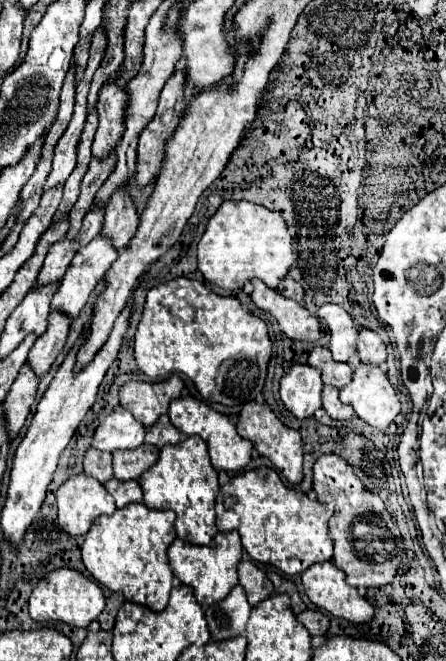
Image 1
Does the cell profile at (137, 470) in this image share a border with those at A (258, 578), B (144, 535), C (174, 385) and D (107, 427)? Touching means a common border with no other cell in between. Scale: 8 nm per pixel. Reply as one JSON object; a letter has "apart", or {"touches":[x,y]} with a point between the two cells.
{"A":"apart","B":"apart","C":"apart","D":{"touches":[127,449]}}

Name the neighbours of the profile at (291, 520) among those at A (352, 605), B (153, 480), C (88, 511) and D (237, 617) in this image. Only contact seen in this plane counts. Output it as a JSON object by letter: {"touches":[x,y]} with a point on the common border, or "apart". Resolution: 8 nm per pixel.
{"A":{"touches":[313,564]},"B":{"touches":[215,510]},"C":"apart","D":"apart"}

